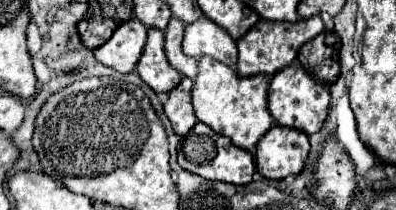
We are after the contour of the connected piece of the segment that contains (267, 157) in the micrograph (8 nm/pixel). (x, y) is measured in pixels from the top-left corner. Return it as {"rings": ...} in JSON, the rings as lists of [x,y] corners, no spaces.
{"rings":[[[289,127],[269,129],[257,143],[255,165],[267,179],[285,179],[299,175],[309,155],[309,139],[305,133]]]}

